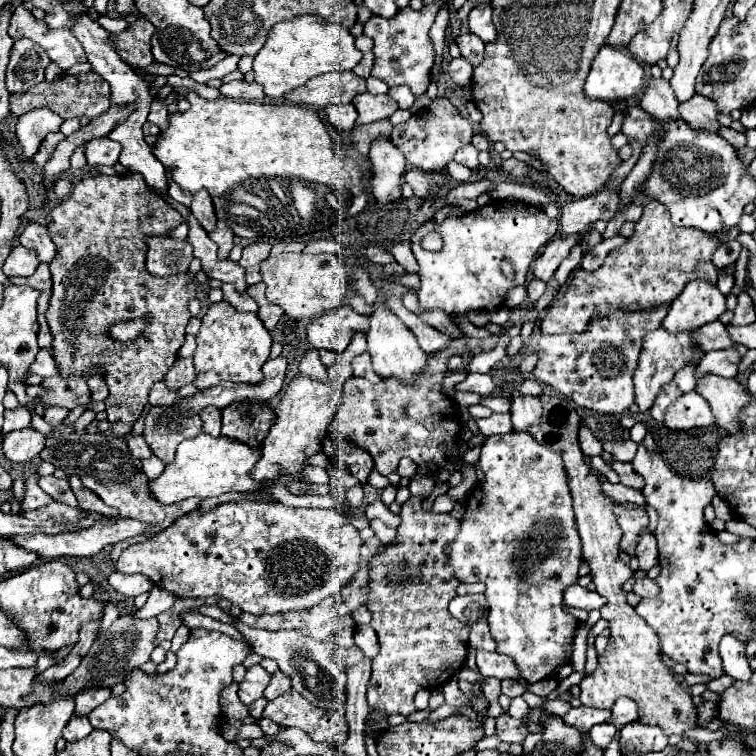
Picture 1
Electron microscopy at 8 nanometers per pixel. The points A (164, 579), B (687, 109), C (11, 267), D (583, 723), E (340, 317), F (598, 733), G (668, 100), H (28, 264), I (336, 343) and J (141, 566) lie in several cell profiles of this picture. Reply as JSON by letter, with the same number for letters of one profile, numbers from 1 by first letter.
{"A":1,"B":2,"C":3,"D":4,"E":5,"F":6,"G":7,"H":3,"I":5,"J":1}

